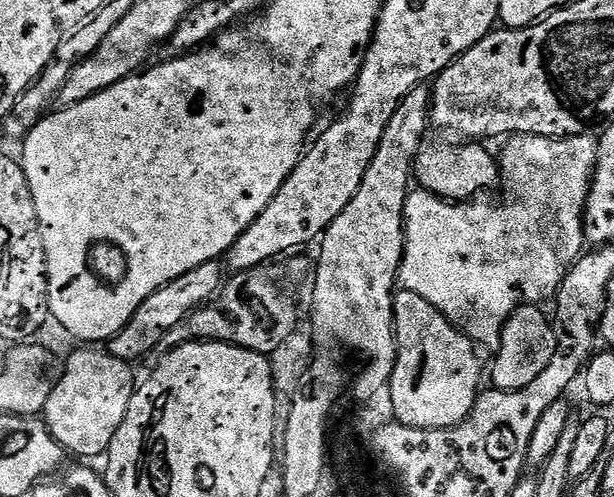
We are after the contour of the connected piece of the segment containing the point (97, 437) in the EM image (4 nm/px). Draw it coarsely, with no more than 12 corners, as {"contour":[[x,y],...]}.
{"contour":[[106,348],[65,359],[44,421],[67,455],[101,459],[135,367]]}

